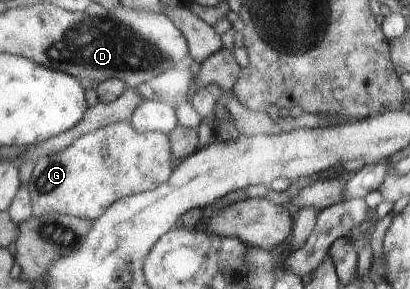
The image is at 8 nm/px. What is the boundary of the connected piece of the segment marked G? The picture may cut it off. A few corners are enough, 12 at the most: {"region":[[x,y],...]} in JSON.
{"region":[[125,121],[35,162],[32,216],[95,220],[171,178],[172,144]]}

